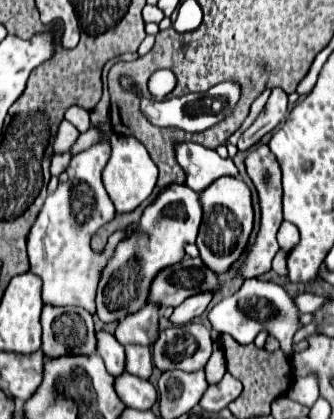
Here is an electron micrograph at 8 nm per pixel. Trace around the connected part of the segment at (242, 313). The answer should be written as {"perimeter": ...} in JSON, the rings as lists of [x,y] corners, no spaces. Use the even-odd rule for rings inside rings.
{"perimeter":[[[251,278],[247,282],[243,282],[243,286],[223,298],[219,304],[215,304],[209,314],[207,320],[211,322],[211,326],[223,334],[231,334],[239,344],[251,344],[255,340],[255,336],[261,330],[267,330],[269,334],[275,334],[275,338],[279,340],[281,348],[285,354],[293,352],[293,334],[299,328],[299,312],[291,300],[291,296],[277,284],[273,282],[265,282]]]}

